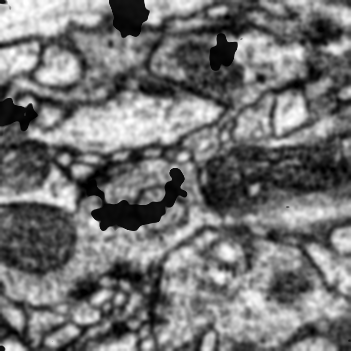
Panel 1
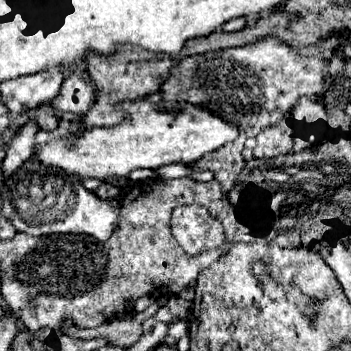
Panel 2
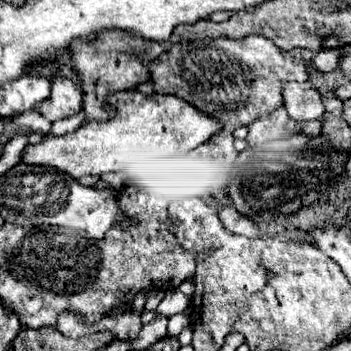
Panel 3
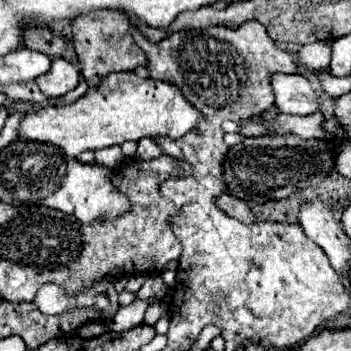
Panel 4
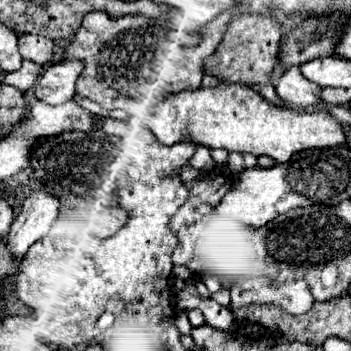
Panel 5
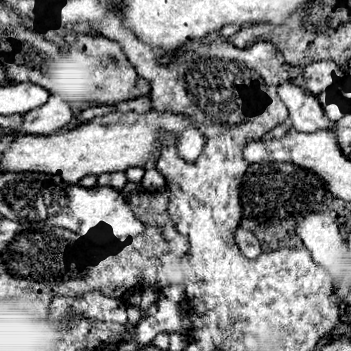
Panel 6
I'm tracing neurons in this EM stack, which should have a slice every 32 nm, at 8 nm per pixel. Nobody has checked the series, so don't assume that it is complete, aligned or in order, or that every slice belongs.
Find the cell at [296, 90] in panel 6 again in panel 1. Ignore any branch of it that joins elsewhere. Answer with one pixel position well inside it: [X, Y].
[290, 112]

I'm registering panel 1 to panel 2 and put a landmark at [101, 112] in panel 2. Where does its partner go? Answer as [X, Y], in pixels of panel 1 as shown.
[85, 87]

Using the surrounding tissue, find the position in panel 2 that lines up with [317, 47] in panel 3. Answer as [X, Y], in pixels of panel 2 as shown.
[330, 48]

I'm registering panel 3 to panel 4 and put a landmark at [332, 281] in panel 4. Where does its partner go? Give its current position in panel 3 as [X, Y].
[348, 291]

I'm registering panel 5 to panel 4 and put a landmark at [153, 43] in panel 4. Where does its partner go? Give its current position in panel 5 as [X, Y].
[192, 51]

